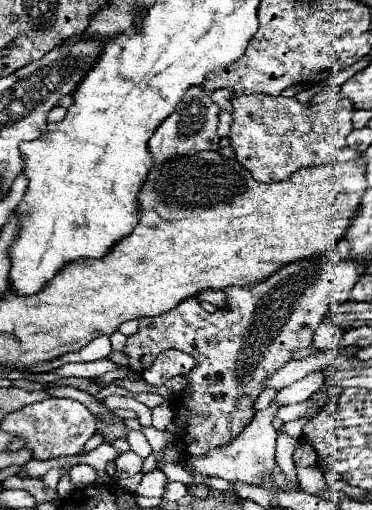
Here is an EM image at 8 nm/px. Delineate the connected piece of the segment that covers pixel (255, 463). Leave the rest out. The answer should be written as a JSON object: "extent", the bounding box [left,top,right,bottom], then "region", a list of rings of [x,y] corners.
{"extent":[179,402,303,490],"region":[[[271,402],[265,410],[259,410],[253,418],[253,422],[241,432],[241,436],[237,436],[229,446],[225,448],[217,448],[217,450],[209,450],[209,454],[203,454],[201,458],[183,458],[179,464],[193,468],[195,472],[203,472],[209,476],[217,476],[223,478],[227,482],[243,482],[243,484],[251,484],[251,486],[261,486],[265,476],[271,476],[271,484],[277,490],[303,490],[301,486],[289,486],[283,470],[279,468],[277,460],[275,460],[275,428],[273,428],[273,418],[277,414],[277,408],[281,408],[281,404]]]}

